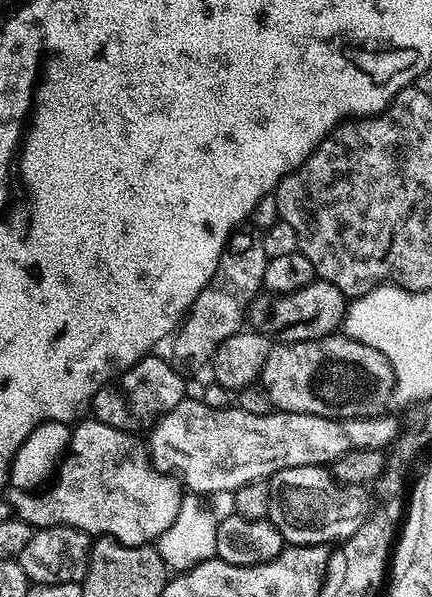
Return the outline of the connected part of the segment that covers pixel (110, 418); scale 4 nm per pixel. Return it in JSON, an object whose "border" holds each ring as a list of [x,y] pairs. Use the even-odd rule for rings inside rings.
{"border":[[[158,354],[146,356],[117,380],[97,389],[92,397],[93,419],[128,433],[142,434],[153,428],[165,412],[172,411],[186,399],[183,373],[169,359],[166,360],[161,360]]]}

